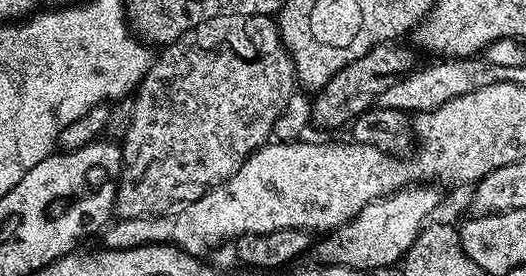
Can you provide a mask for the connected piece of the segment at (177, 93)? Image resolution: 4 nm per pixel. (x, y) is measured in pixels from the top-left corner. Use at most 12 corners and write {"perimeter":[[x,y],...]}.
{"perimeter":[[270,16],[165,45],[133,93],[113,215],[225,182],[296,91]]}

